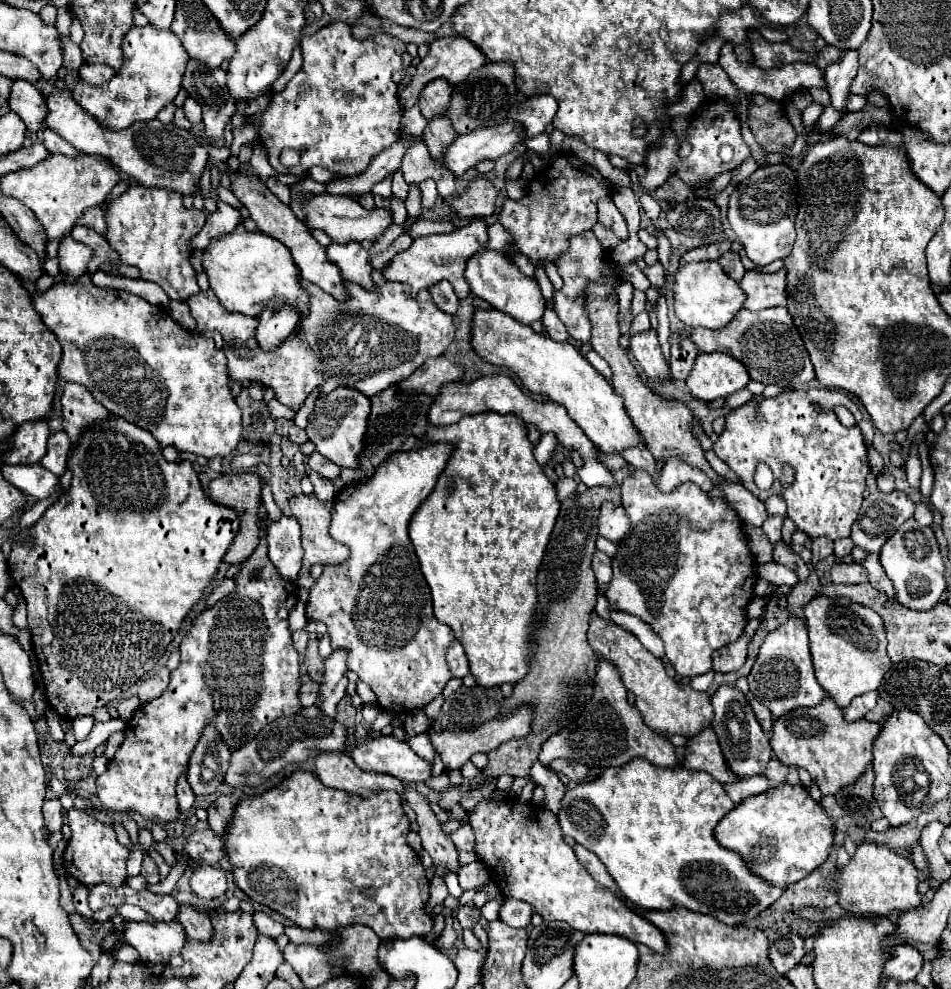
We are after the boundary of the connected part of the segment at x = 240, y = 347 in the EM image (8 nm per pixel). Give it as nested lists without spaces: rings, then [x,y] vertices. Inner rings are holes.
[[[372,271],[372,279],[376,285],[374,291],[366,291],[356,283],[346,281],[346,291],[350,297],[346,301],[338,301],[320,287],[302,279],[302,287],[310,295],[310,313],[302,315],[298,333],[292,331],[286,339],[282,339],[276,351],[262,351],[258,347],[258,317],[226,311],[212,291],[200,291],[186,299],[186,303],[198,321],[198,333],[222,333],[222,349],[226,359],[234,361],[228,363],[230,381],[262,383],[262,387],[270,387],[274,391],[274,397],[282,405],[298,411],[314,391],[318,391],[318,397],[322,397],[336,387],[350,387],[372,397],[386,387],[408,379],[412,371],[422,367],[426,359],[442,355],[454,341],[452,315],[440,311],[432,303],[428,291],[412,295],[406,283],[386,283],[386,279],[382,279],[382,271]],[[358,327],[360,337],[356,341],[352,339],[352,333]]]

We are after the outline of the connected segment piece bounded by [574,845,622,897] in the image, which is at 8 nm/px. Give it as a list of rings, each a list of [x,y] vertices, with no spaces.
[[[576,845],[574,847],[574,851],[576,851],[576,857],[578,857],[578,861],[586,867],[586,871],[600,883],[600,885],[604,885],[604,887],[608,887],[610,891],[614,891],[618,897],[622,897],[622,893],[616,889],[616,883],[614,883],[614,879],[610,879],[610,873],[606,871],[606,867],[602,865],[602,861],[594,855],[594,853],[590,853],[586,847],[582,847],[582,845]]]

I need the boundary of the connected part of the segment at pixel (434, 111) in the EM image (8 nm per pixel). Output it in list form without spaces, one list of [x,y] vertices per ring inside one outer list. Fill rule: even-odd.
[[[434,79],[430,81],[422,93],[420,93],[420,111],[422,115],[430,121],[434,115],[444,115],[446,105],[450,103],[450,93],[452,93],[452,85],[446,83],[446,79]]]

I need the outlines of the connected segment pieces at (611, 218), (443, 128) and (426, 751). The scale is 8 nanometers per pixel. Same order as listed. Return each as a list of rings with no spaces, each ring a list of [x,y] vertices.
[[[604,197],[604,199],[598,201],[598,221],[600,221],[604,227],[612,229],[612,231],[618,235],[620,241],[628,239],[626,219],[618,213],[618,209],[614,207],[614,203],[612,203],[610,197]]]
[[[434,117],[426,129],[424,129],[424,135],[422,135],[422,141],[426,143],[430,155],[438,161],[444,157],[446,153],[446,147],[450,145],[450,141],[454,141],[458,135],[456,131],[452,129],[450,125],[450,119],[446,117]]]
[[[420,733],[420,735],[410,737],[408,743],[410,743],[410,747],[414,749],[414,753],[416,753],[418,757],[422,757],[422,759],[426,759],[428,763],[434,765],[434,749],[432,749],[432,743],[430,743],[430,739],[428,739],[426,733]]]

